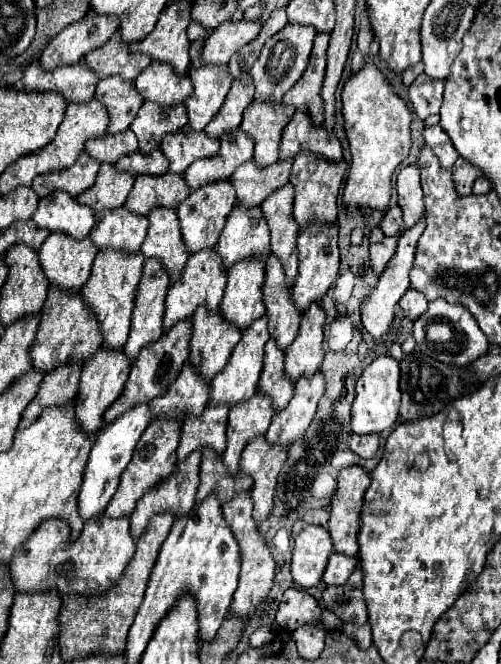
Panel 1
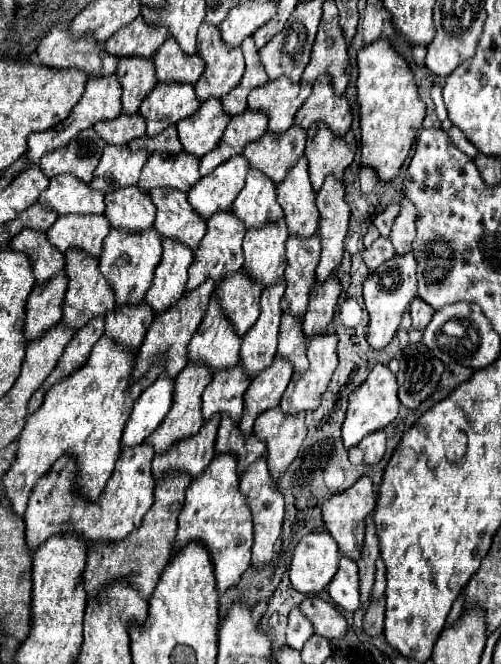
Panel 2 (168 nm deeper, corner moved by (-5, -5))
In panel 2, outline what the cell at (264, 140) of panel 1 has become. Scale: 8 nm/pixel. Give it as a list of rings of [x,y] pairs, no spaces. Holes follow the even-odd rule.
[[[287,77],[267,81],[249,93],[249,109],[261,111],[269,117],[269,133],[283,135],[295,119],[297,109],[311,95],[311,85],[291,83]]]

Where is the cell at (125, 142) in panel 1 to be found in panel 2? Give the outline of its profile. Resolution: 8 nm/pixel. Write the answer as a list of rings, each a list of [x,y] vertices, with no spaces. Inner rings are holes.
[[[119,115],[113,121],[97,123],[93,129],[101,135],[101,139],[105,139],[107,145],[127,147],[129,141],[145,135],[145,121],[141,115]]]

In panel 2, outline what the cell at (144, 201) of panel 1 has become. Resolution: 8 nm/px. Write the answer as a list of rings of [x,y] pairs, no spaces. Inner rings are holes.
[[[153,153],[139,179],[139,189],[151,193],[153,189],[177,189],[191,191],[191,187],[201,179],[199,175],[199,159],[187,153],[179,153],[175,157]]]

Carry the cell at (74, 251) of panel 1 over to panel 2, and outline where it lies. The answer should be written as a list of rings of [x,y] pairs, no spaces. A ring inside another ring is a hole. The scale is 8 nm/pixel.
[[[63,215],[47,231],[47,239],[61,253],[77,249],[99,259],[101,245],[111,231],[103,215]]]

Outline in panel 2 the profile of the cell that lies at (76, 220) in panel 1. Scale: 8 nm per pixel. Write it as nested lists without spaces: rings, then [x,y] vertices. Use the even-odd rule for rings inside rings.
[[[57,175],[51,179],[47,191],[39,197],[41,207],[55,211],[57,215],[103,215],[103,193],[91,191],[87,183],[73,175]]]

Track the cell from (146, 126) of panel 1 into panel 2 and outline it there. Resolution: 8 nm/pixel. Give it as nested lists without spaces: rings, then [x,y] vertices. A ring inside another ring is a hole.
[[[157,83],[149,97],[141,103],[141,117],[147,123],[147,135],[155,137],[169,125],[187,119],[199,109],[193,85],[187,83]]]

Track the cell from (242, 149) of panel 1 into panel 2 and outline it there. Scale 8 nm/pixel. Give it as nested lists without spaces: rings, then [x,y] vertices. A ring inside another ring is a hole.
[[[249,109],[243,115],[233,117],[225,129],[221,145],[217,145],[217,149],[213,149],[209,155],[205,155],[205,159],[201,159],[201,175],[209,175],[209,171],[225,163],[225,159],[241,155],[249,143],[261,139],[261,135],[267,133],[267,121],[269,119],[265,115]]]

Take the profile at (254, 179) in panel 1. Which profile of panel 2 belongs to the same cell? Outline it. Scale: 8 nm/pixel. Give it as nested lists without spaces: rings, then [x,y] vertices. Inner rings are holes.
[[[295,125],[281,135],[281,139],[265,133],[255,143],[249,143],[243,151],[249,169],[261,171],[267,179],[279,185],[303,157],[305,137],[305,131]]]

